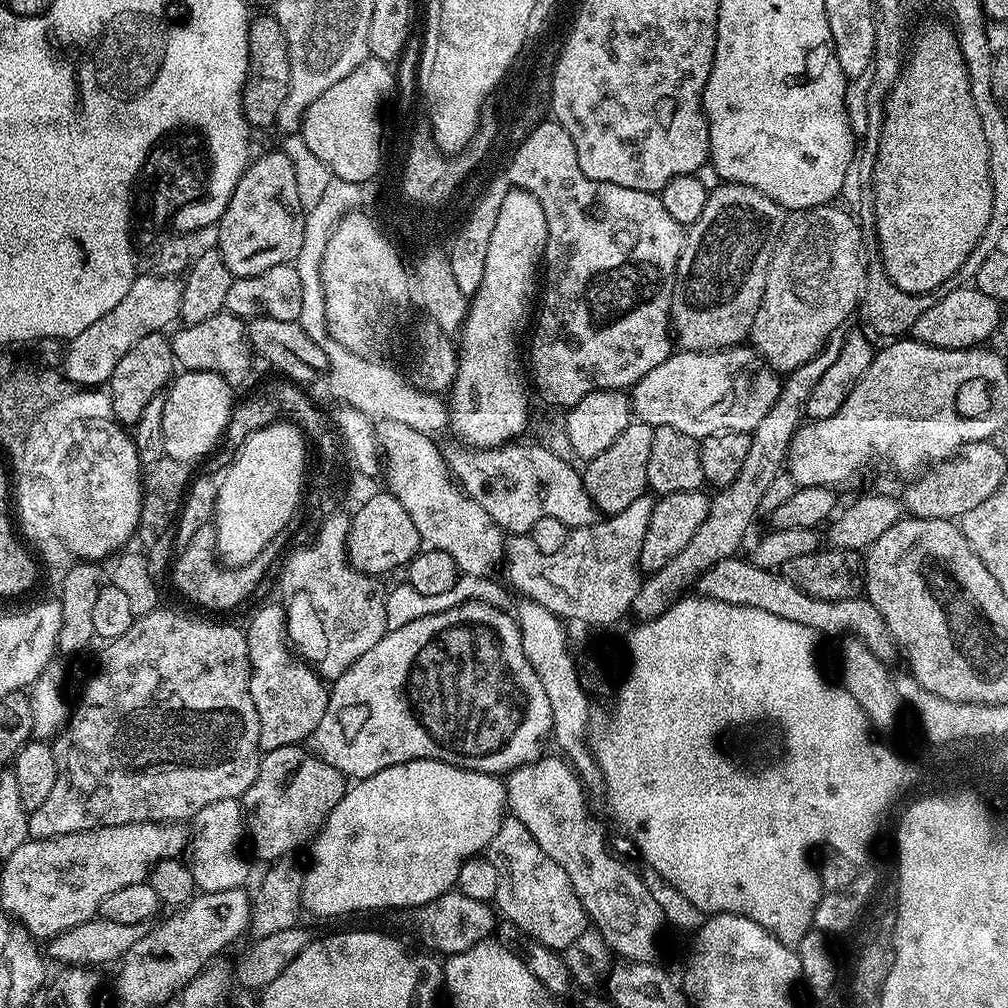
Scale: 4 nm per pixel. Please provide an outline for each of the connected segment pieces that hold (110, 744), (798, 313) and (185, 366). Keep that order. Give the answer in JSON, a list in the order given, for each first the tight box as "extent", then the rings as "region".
[{"extent":[28,606,262,840],"region":[[[158,606],[150,614],[135,617],[133,624],[121,637],[107,641],[103,647],[96,673],[85,682],[84,689],[80,692],[80,701],[71,709],[67,724],[51,741],[54,762],[58,762],[58,778],[50,789],[46,802],[42,802],[38,810],[28,814],[29,837],[34,840],[49,840],[106,826],[126,826],[142,822],[188,822],[212,802],[243,797],[258,774],[262,755],[258,710],[254,706],[254,698],[250,698],[250,662],[245,629],[236,624],[211,624],[208,620],[191,620],[180,612],[171,612],[164,606]]]},{"extent":[751,206,866,374],"region":[[[837,206],[805,208],[789,215],[786,231],[772,249],[766,274],[766,290],[752,323],[751,347],[778,374],[787,374],[810,361],[823,350],[834,330],[845,327],[848,315],[861,303],[866,260],[860,257],[860,228]]]},{"extent":[170,310,254,386],"region":[[[225,310],[214,314],[214,318],[184,324],[176,330],[177,332],[171,333],[170,336],[172,359],[183,371],[218,374],[225,382],[233,386],[239,386],[251,374],[254,353],[252,345],[248,342],[248,329],[245,321],[239,316]]]}]

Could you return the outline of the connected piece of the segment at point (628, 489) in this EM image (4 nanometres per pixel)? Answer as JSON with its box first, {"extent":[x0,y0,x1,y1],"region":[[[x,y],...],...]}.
{"extent":[582,423,654,516],"region":[[[630,423],[614,442],[610,442],[610,446],[606,446],[606,450],[602,450],[602,454],[587,461],[585,468],[588,469],[583,469],[582,475],[586,494],[590,494],[597,513],[613,516],[626,510],[634,498],[645,495],[648,488],[646,462],[650,462],[650,442],[654,442],[652,429],[650,424]]]}

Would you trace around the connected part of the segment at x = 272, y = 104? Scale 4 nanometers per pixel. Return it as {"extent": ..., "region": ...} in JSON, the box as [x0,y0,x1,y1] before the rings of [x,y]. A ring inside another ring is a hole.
{"extent":[244,15,290,128],"region":[[[275,15],[260,16],[248,25],[248,77],[244,83],[244,116],[256,128],[272,128],[290,86],[290,58],[282,26]]]}

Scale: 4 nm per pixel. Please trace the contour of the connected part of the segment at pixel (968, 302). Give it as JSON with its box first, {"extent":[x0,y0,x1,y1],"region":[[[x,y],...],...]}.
{"extent":[910,286,1002,350],"region":[[[965,286],[951,291],[946,298],[934,303],[930,310],[922,312],[921,317],[914,322],[910,331],[911,339],[920,340],[935,348],[958,350],[959,348],[974,348],[988,342],[991,336],[997,335],[1002,319],[1001,301],[986,298],[974,286]]]}

